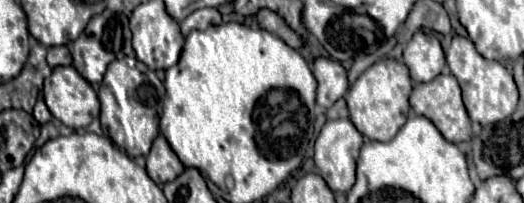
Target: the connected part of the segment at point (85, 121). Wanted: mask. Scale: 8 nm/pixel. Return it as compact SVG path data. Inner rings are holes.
M71 65L53 69L51 77L45 79L43 97L51 115L71 129L85 129L99 117L95 89Z

